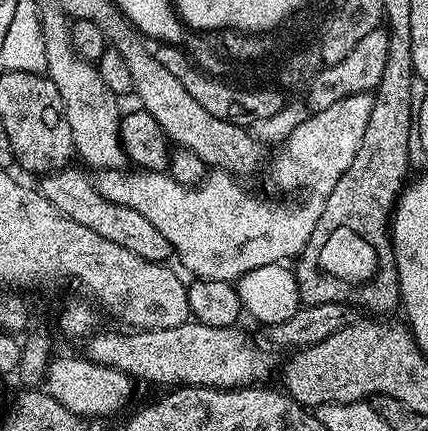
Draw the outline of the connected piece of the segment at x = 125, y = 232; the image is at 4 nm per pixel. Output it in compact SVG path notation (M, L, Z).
M70 166L60 168L58 172L51 172L40 177L39 191L55 210L59 210L62 216L71 218L71 222L79 222L79 226L87 226L87 230L95 230L99 238L107 238L107 242L115 242L123 246L123 250L131 250L139 258L147 262L164 264L174 255L171 242L143 218L143 214L138 214L136 210L127 210L127 206L119 206L115 202L107 202L103 194L93 184L93 176L84 167Z

